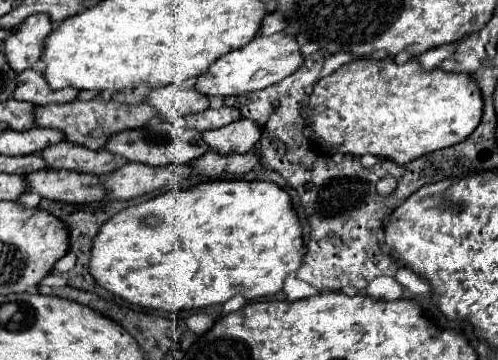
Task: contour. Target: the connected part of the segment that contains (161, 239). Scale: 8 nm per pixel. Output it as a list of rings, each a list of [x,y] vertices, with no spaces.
[[[210,180],[182,192],[166,192],[114,214],[94,238],[90,274],[98,286],[134,306],[178,312],[224,304],[238,292],[249,301],[272,296],[282,290],[284,278],[302,264],[300,252],[302,226],[292,210],[290,196],[282,188],[260,180]]]

